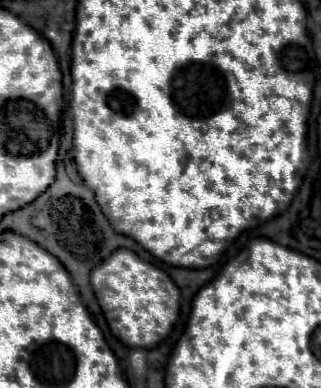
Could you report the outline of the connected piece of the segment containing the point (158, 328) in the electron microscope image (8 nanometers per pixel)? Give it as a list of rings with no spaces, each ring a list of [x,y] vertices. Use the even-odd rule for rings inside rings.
[[[114,250],[100,266],[92,270],[90,282],[96,298],[100,298],[100,308],[112,334],[126,346],[154,348],[172,330],[180,308],[180,290],[164,270],[144,262],[132,250]]]

